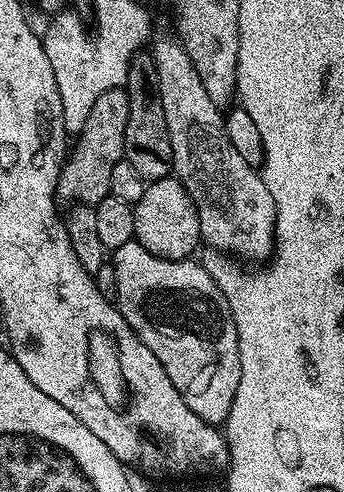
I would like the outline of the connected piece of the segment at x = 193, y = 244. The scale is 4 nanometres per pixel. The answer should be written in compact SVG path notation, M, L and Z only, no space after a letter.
M168 175L162 180L149 181L144 194L132 207L134 210L134 239L140 242L140 246L144 246L144 250L148 250L160 258L184 260L193 257L194 251L200 248L202 235L196 206L188 194L188 190L184 190L184 186L173 175Z

